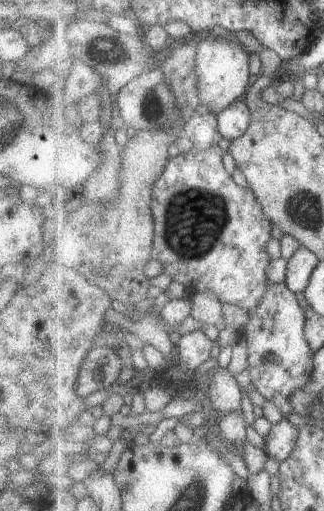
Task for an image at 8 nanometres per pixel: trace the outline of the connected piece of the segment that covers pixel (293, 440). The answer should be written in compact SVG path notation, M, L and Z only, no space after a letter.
M288 419L274 424L270 435L259 442L267 455L267 459L275 459L278 463L285 462L297 450L300 443L300 428Z

